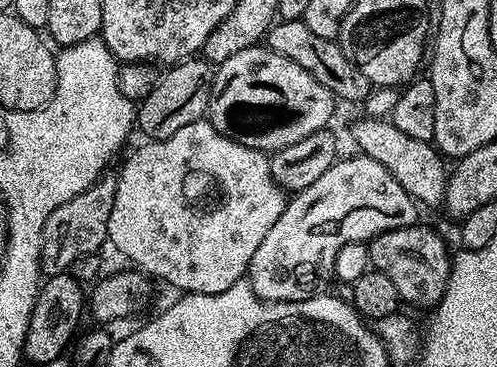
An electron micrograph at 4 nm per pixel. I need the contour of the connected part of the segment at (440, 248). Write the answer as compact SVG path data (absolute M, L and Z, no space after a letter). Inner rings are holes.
M423 223L387 230L371 239L367 245L370 268L387 276L404 306L416 305L419 309L434 310L445 295L445 287L451 274L452 254L447 254L447 245Z

